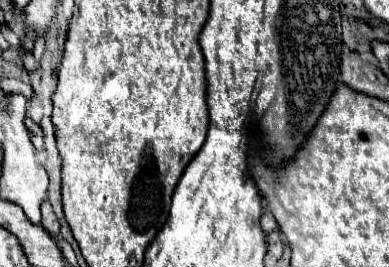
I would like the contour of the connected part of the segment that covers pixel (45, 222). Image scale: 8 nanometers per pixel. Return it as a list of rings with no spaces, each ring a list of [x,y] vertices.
[[[48,200],[42,204],[42,228],[46,228],[52,236],[60,234],[60,224],[58,224],[56,214],[52,212],[52,206],[48,204]]]

